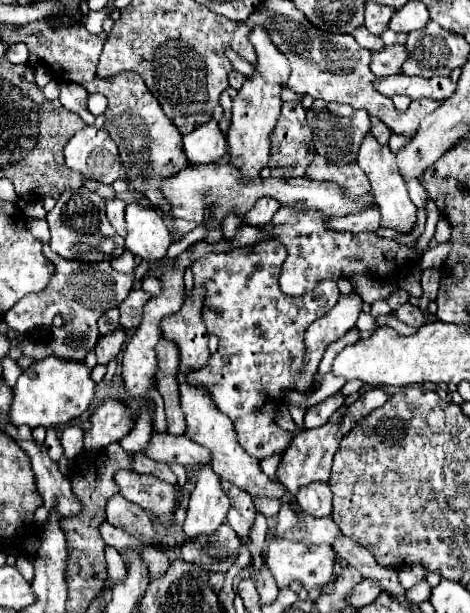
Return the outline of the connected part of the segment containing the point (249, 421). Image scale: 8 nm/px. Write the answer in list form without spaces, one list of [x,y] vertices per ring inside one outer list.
[[[262,241],[250,247],[234,249],[230,253],[208,253],[192,265],[194,283],[206,289],[202,317],[208,333],[214,333],[218,337],[218,349],[216,353],[210,355],[208,363],[202,369],[188,371],[186,381],[188,385],[206,387],[216,409],[220,409],[224,415],[232,419],[236,433],[240,437],[240,445],[256,459],[280,455],[290,447],[294,435],[276,425],[276,409],[284,403],[286,393],[294,389],[296,377],[300,369],[304,369],[306,327],[318,317],[322,317],[322,313],[328,313],[328,309],[332,309],[340,297],[336,279],[320,281],[314,291],[302,297],[284,295],[278,287],[278,275],[284,259],[286,259],[284,245],[276,241]]]

